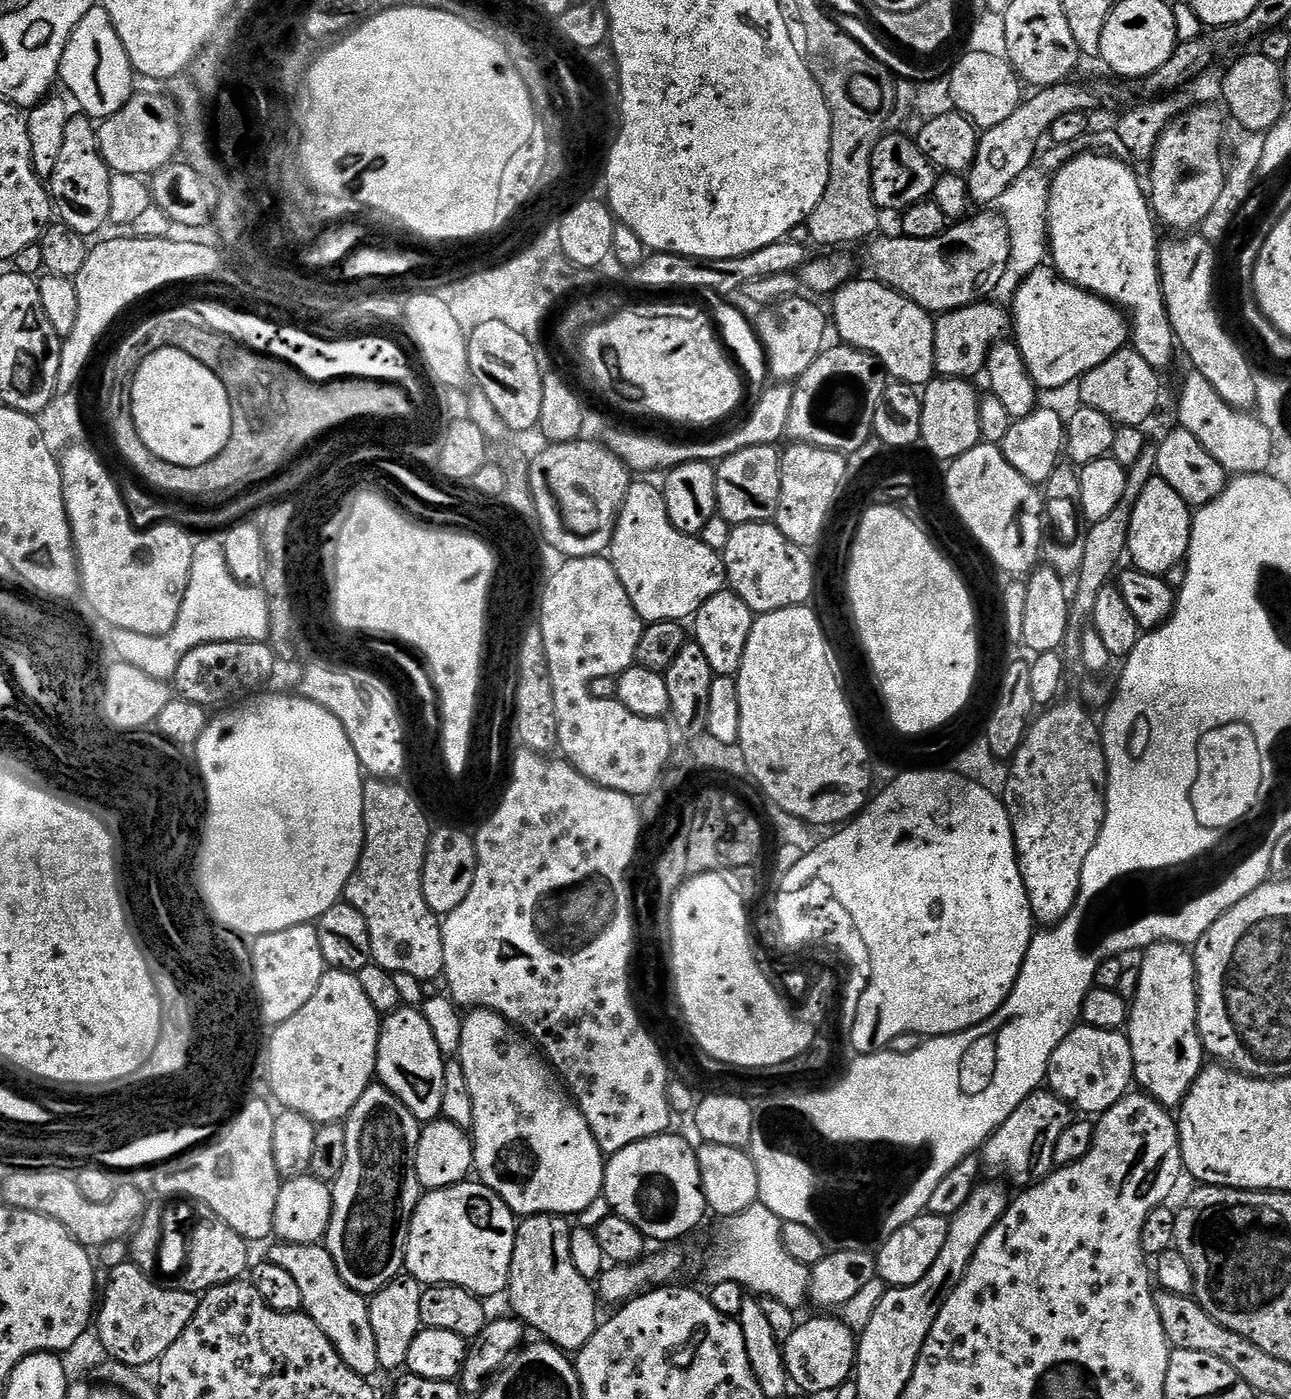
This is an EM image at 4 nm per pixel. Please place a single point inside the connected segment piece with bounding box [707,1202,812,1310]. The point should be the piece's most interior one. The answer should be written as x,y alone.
751,1253

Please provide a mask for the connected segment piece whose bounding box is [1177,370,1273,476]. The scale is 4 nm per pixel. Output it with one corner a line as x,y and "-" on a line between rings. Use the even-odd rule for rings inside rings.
1198,371
1187,376
1178,398
1179,427
1194,434
1204,449
1231,475
1267,473
1273,456
1273,438
1260,418
1232,408

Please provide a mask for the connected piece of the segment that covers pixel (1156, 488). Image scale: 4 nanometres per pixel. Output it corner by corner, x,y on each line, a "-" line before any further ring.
1153,478
1146,483
1138,502
1134,506
1134,514
1130,518
1128,531
1127,555
1132,556
1131,563
1139,572
1149,572
1155,576
1164,576
1175,564
1185,563
1190,534
1192,533
1193,509
1165,480

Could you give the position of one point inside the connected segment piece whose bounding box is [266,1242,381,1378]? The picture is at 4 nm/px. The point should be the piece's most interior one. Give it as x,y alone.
342,1314

